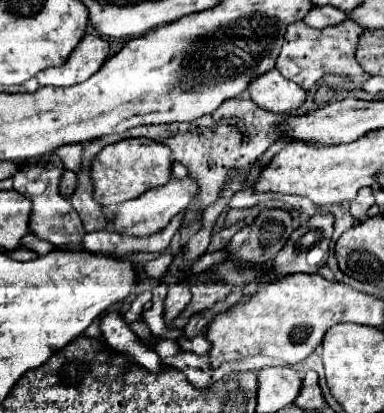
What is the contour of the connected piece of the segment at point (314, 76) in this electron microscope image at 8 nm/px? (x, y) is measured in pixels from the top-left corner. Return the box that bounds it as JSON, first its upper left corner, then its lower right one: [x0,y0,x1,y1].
[276,21,368,89]

